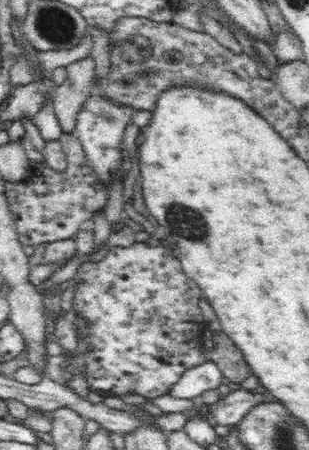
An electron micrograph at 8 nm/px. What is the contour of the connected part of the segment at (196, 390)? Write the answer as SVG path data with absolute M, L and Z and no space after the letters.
M207 360L202 365L187 370L175 385L170 387L167 394L182 399L198 398L209 389L221 389L222 378L222 372L217 365Z

